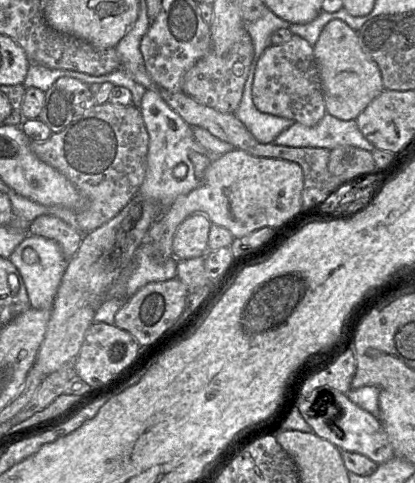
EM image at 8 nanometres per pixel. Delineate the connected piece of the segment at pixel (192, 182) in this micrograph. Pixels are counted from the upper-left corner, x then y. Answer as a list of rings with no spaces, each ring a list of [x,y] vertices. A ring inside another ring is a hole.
[[[148,89],[145,91],[139,110],[148,132],[149,144],[146,174],[139,187],[137,197],[153,202],[164,210],[180,196],[188,194],[200,185],[205,171],[214,157],[197,143],[192,127],[156,91]],[[178,164],[187,166],[187,174],[184,178],[174,176],[173,171]]]

